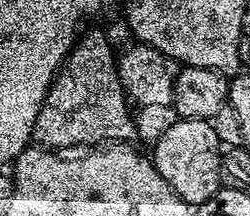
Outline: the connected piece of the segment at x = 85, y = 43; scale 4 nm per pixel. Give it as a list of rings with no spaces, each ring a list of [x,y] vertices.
[[[87,28],[78,35],[73,48],[61,63],[48,94],[43,98],[43,106],[39,106],[33,140],[40,147],[65,150],[61,148],[73,148],[76,144],[101,146],[106,142],[129,142],[137,132],[129,117],[130,101],[117,73],[115,51],[99,29]]]

